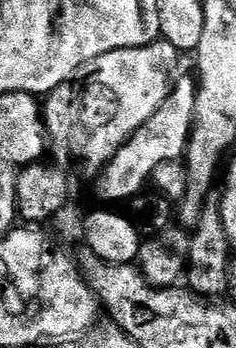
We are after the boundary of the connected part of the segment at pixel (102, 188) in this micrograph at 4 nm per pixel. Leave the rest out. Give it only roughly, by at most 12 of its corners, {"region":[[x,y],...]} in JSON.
{"region":[[198,81],[171,95],[99,171],[103,204],[144,193],[153,168],[187,153]]}

